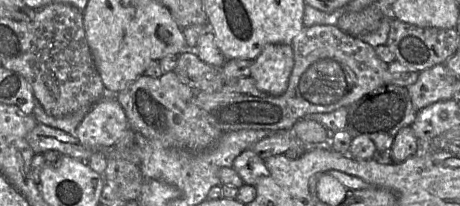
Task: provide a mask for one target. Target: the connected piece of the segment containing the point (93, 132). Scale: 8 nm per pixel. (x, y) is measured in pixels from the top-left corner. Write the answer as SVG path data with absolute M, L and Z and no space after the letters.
M103 97L87 112L76 138L89 149L112 149L129 129L126 114L112 97Z

